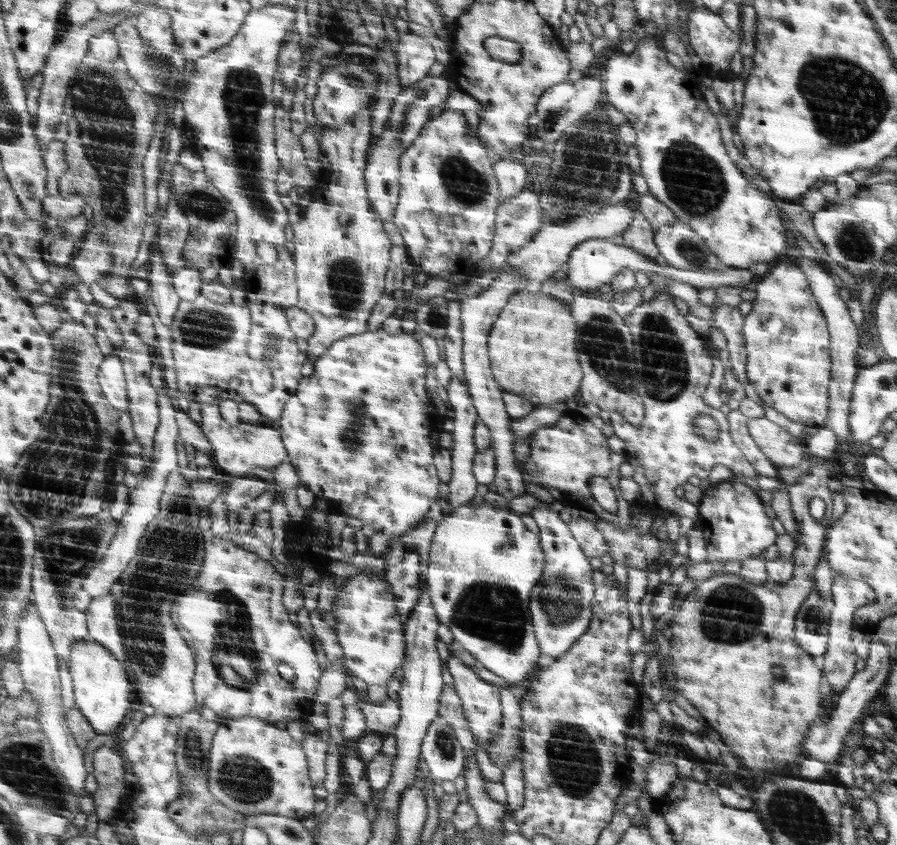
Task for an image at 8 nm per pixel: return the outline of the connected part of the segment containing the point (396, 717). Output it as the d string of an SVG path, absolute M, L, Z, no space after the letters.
M389 697L382 702L367 700L360 708L366 719L367 733L377 734L384 738L398 726L401 717L399 701Z

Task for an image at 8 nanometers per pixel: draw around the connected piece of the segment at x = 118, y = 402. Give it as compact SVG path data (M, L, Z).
M108 356L104 362L104 372L99 372L107 398L120 412L130 412L129 386L124 374L124 362L120 356Z

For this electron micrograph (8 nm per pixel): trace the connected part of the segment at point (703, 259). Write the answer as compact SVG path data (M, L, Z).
M678 220L656 228L654 243L660 252L659 258L674 268L695 271L719 270L724 267L705 246L702 237Z

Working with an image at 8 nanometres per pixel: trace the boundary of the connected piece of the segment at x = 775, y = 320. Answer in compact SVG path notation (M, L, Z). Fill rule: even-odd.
M796 264L773 265L765 276L752 286L756 298L752 309L743 320L743 335L747 352L745 364L749 383L764 404L774 407L784 416L805 424L824 425L826 410L830 410L831 356L830 339L825 316L812 294L803 269Z

